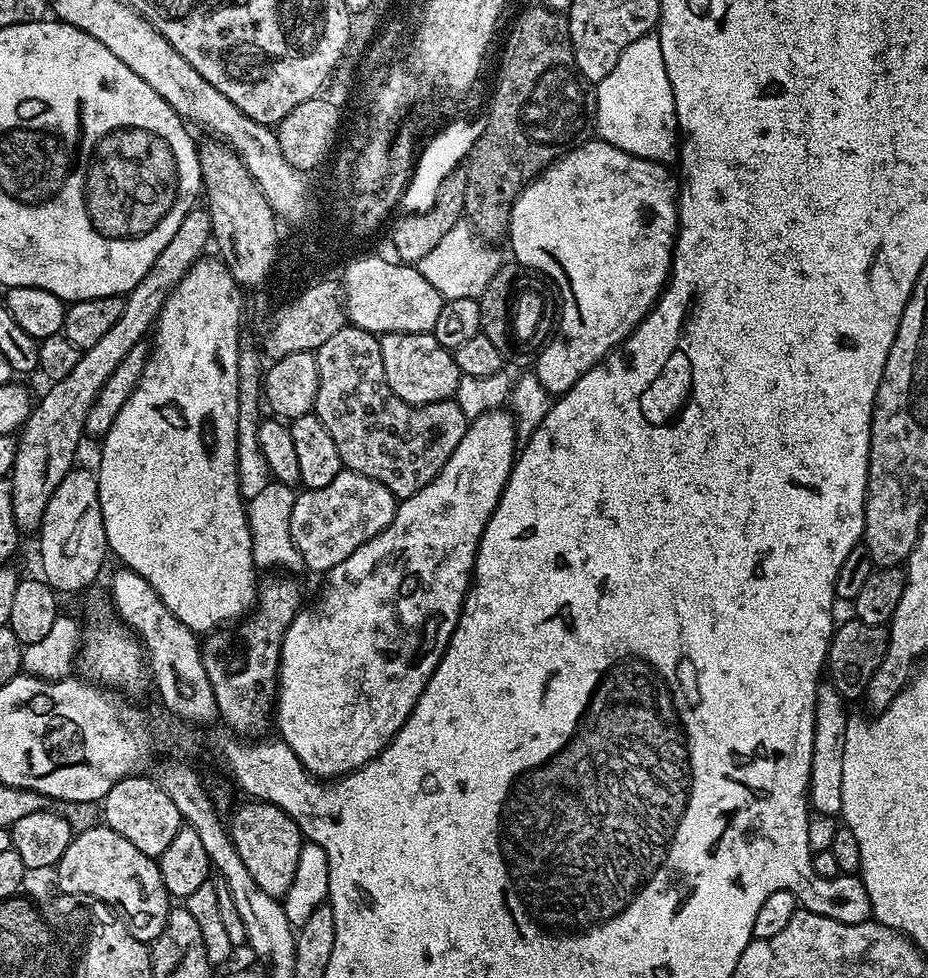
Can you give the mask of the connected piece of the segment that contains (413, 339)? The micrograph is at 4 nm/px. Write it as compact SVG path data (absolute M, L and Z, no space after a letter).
M386 332L379 337L382 350L382 370L386 374L386 382L398 398L407 404L422 405L451 400L458 390L460 371L456 365L456 357L449 349L444 348L431 332Z

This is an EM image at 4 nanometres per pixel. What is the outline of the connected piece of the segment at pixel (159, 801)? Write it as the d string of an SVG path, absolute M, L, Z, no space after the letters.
M137 774L123 776L121 780L114 782L102 801L102 820L107 827L134 842L134 846L138 846L142 854L159 858L162 850L170 846L174 834L178 834L182 821L178 806L170 802L170 794L166 794L166 790L150 777L148 774Z

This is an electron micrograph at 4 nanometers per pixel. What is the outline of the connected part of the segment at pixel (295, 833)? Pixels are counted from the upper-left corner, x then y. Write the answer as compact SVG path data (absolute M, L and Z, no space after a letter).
M244 802L232 816L230 835L242 858L246 870L254 877L254 882L266 890L266 894L282 898L294 882L294 870L298 868L298 854L302 837L300 828L278 805L263 802Z

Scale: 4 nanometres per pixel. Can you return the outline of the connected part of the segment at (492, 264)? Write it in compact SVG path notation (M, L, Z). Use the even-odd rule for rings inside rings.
M461 222L454 226L454 230L447 232L446 238L442 238L442 242L438 242L438 246L434 246L426 258L420 260L418 267L422 278L426 278L426 282L430 282L440 296L453 300L471 296L478 298L482 290L486 290L490 278L498 274L501 263L502 257L496 246L481 240L471 224Z

